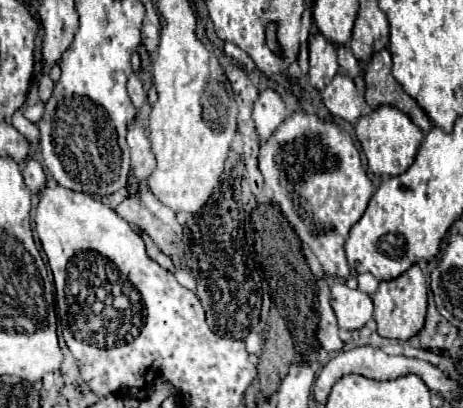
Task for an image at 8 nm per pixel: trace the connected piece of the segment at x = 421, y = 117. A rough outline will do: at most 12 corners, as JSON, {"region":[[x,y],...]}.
{"region":[[388,49],[366,63],[366,103],[404,111],[424,133],[430,119],[392,77]]}

